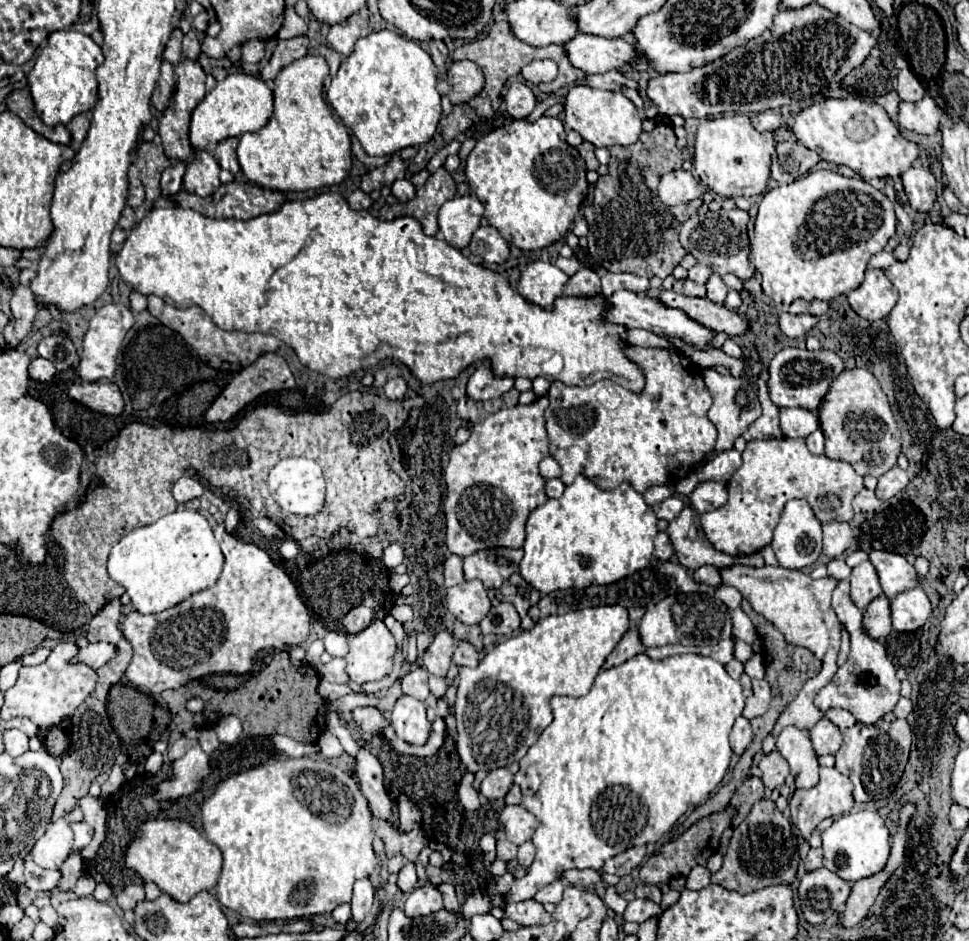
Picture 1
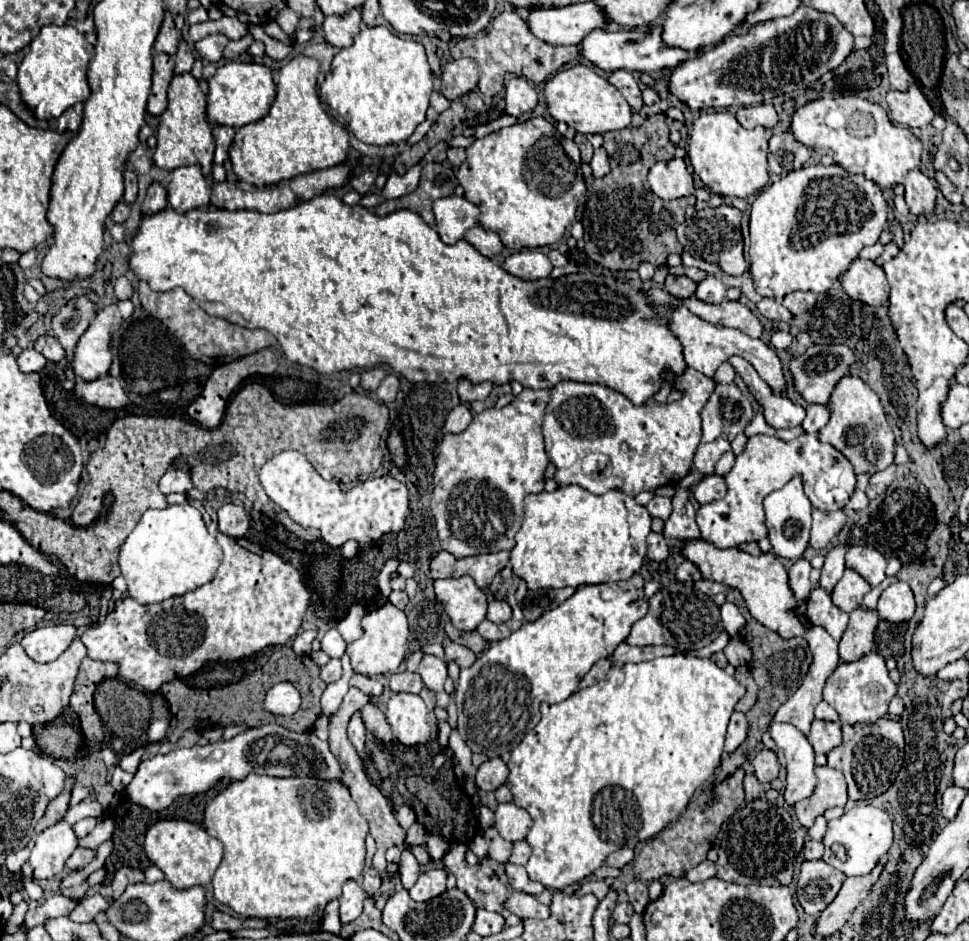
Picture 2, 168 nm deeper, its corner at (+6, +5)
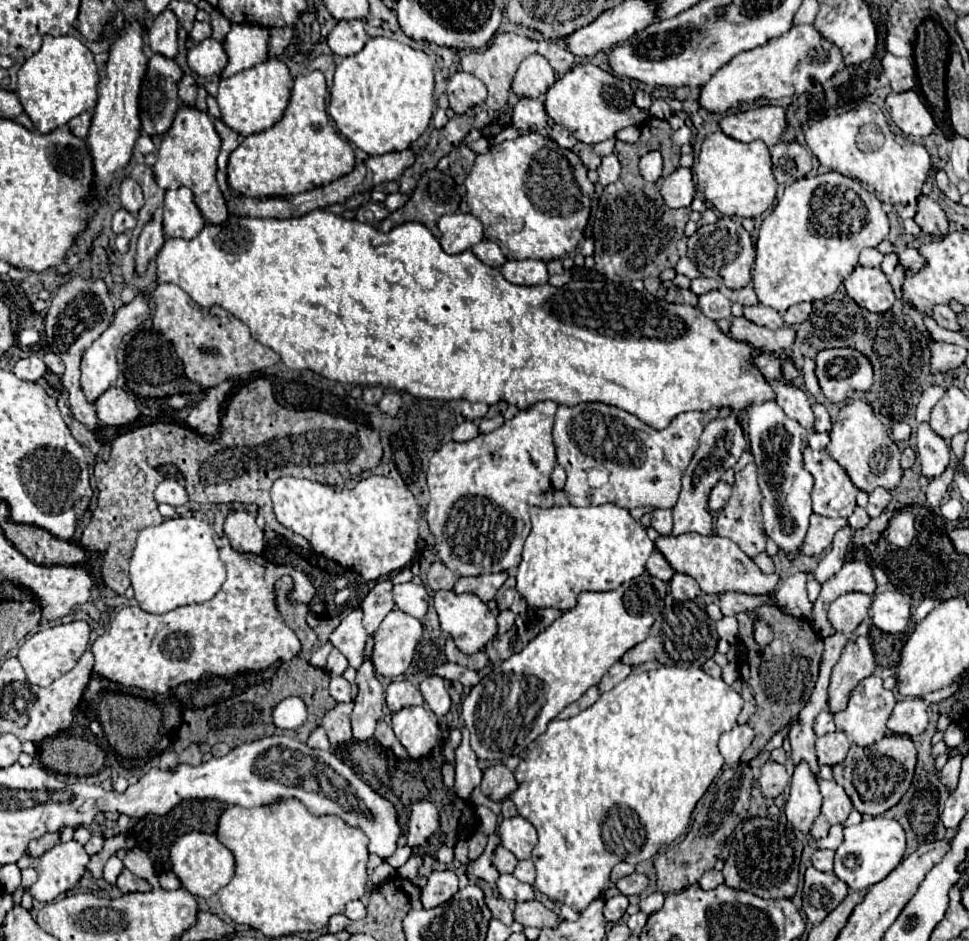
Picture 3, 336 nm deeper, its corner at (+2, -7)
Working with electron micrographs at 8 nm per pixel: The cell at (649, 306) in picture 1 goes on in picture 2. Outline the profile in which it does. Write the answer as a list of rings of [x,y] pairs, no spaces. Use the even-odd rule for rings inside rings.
[[[661,287],[647,289],[645,293],[647,293],[647,295],[653,299],[653,303],[657,303],[657,305],[659,305],[659,303],[669,303],[669,305],[671,305],[671,325],[669,325],[669,327],[671,327],[671,331],[681,339],[681,345],[683,345],[683,349],[685,349],[685,361],[689,363],[689,367],[701,371],[701,373],[707,375],[707,377],[713,377],[713,373],[717,371],[717,367],[719,367],[721,363],[725,363],[731,355],[739,355],[739,357],[747,359],[747,361],[755,367],[755,371],[759,373],[759,377],[761,377],[763,381],[767,381],[773,391],[777,391],[777,393],[783,393],[783,391],[785,391],[787,381],[785,381],[785,377],[783,377],[783,363],[781,363],[779,355],[775,353],[775,349],[773,349],[771,345],[765,345],[763,339],[753,339],[753,337],[745,335],[745,333],[739,331],[739,329],[715,327],[715,325],[711,325],[711,323],[699,319],[697,315],[693,315],[693,313],[683,305],[683,301],[679,301],[679,299],[675,299],[673,295],[665,293],[665,289],[661,289]]]

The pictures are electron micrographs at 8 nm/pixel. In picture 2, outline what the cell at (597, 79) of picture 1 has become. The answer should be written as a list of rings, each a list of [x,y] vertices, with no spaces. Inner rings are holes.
[[[613,71],[613,75],[609,77],[609,81],[623,93],[623,97],[627,99],[627,103],[639,111],[643,107],[643,99],[641,99],[641,89],[639,89],[639,83],[637,79],[633,77],[631,71]]]

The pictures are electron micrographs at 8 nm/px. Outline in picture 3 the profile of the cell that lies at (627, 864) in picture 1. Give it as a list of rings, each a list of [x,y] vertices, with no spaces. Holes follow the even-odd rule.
[[[621,861],[621,863],[617,863],[617,865],[613,867],[613,871],[611,871],[611,881],[615,883],[617,879],[621,879],[621,877],[625,877],[625,875],[631,875],[633,871],[635,871],[635,867],[633,867],[633,865],[629,865],[629,863]]]

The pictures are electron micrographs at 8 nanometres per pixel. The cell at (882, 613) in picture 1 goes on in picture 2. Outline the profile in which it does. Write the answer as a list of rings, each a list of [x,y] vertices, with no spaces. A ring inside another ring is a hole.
[[[855,609],[849,615],[849,627],[845,629],[839,641],[839,659],[841,661],[859,661],[875,645],[875,629],[879,623],[877,611]]]

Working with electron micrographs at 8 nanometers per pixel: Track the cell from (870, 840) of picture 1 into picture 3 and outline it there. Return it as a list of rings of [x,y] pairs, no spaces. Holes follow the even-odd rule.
[[[863,817],[859,825],[843,829],[843,843],[835,851],[835,875],[849,885],[853,891],[865,891],[875,883],[883,881],[903,859],[905,831],[895,819],[887,817]]]

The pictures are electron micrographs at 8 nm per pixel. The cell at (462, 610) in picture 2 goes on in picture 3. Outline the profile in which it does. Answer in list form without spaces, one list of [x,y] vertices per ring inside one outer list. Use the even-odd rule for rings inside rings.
[[[437,591],[433,601],[435,601],[435,611],[439,615],[441,629],[447,631],[455,639],[455,645],[463,653],[477,653],[487,645],[489,639],[495,637],[495,633],[497,633],[495,617],[491,615],[489,607],[475,593],[457,595],[453,591]]]

